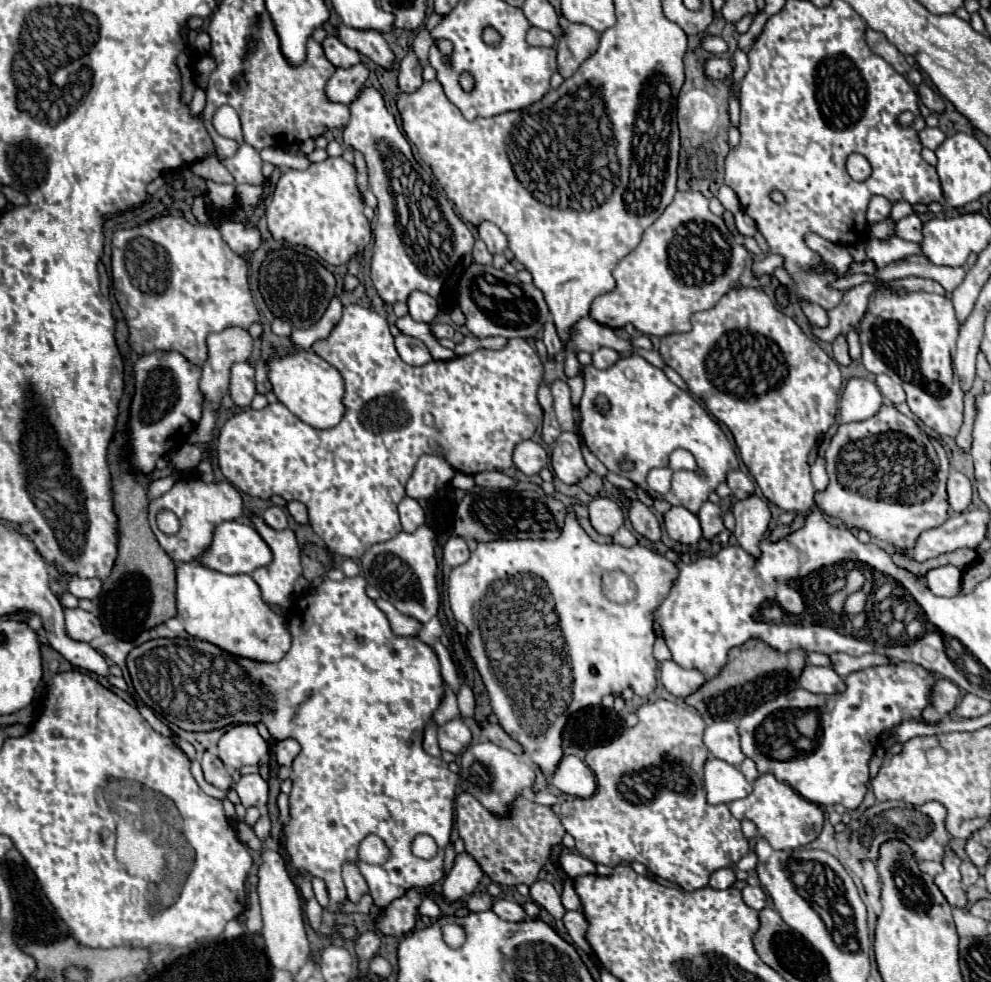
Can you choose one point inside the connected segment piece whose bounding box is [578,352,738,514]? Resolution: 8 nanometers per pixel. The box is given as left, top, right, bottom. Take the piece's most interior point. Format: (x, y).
(648, 417)

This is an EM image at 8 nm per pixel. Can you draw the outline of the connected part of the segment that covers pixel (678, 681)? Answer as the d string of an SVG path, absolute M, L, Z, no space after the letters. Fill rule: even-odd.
M666 660L660 664L660 678L664 688L674 694L676 698L684 698L692 692L696 692L704 682L704 674L698 670L686 670L678 666L674 660Z

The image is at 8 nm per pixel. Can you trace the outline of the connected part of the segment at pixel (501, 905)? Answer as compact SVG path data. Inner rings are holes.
M494 900L492 904L492 910L494 914L498 914L500 918L504 920L512 920L512 922L518 922L518 920L524 920L526 914L522 910L522 906L518 902L510 902L510 900Z

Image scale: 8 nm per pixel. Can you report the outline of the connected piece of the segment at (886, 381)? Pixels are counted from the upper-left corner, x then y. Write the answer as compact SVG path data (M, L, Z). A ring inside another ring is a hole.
M878 374L878 376L876 376L876 384L878 384L878 388L882 390L882 394L884 394L892 404L900 404L900 402L906 400L904 388L902 388L898 382L894 382L890 376Z

